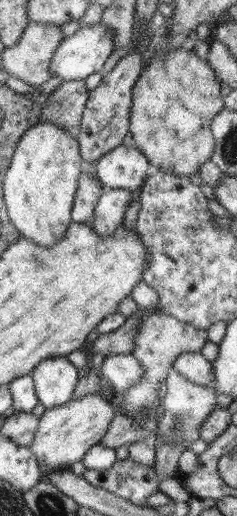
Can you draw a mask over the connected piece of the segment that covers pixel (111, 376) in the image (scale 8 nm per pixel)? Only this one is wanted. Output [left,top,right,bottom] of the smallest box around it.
[98,354,143,394]

